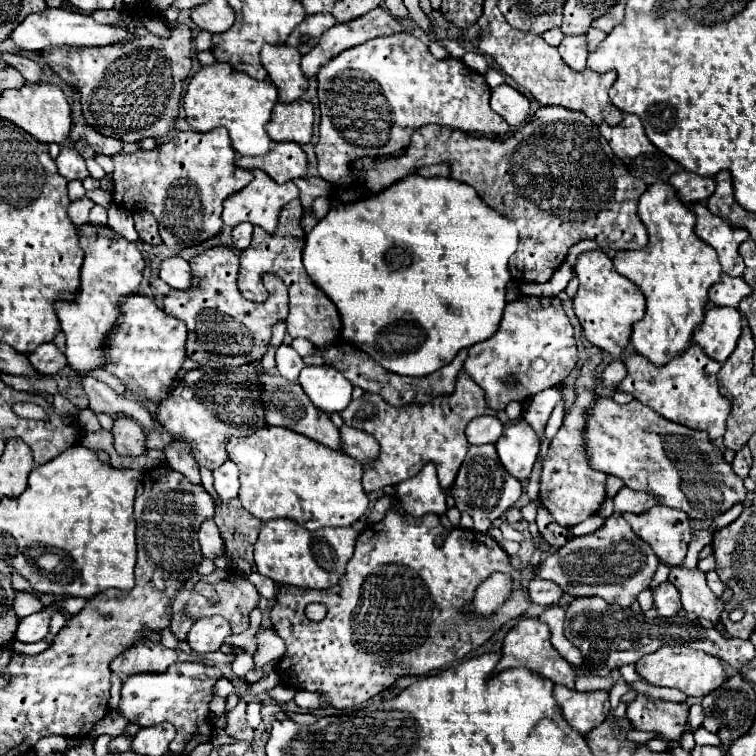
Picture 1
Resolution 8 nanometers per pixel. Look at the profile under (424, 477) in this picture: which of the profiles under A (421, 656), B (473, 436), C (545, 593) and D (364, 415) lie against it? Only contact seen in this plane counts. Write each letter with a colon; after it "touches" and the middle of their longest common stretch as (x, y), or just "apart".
A: touches (413, 515)
B: apart
C: apart
D: touches (420, 470)

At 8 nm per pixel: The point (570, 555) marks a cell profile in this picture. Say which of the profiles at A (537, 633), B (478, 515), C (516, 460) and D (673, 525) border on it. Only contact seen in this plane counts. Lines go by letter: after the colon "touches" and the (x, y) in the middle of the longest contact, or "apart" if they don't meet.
A: apart
B: apart
C: apart
D: touches (640, 537)

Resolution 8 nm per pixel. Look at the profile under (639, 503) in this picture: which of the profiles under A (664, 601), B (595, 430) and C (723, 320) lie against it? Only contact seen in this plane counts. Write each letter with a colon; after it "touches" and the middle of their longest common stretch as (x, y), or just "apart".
A: apart
B: touches (642, 491)
C: apart

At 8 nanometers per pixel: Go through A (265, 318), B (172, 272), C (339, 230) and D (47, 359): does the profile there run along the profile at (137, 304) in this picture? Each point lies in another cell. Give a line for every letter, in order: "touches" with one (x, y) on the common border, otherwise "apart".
A: touches (182, 321)
B: apart
C: apart
D: apart

